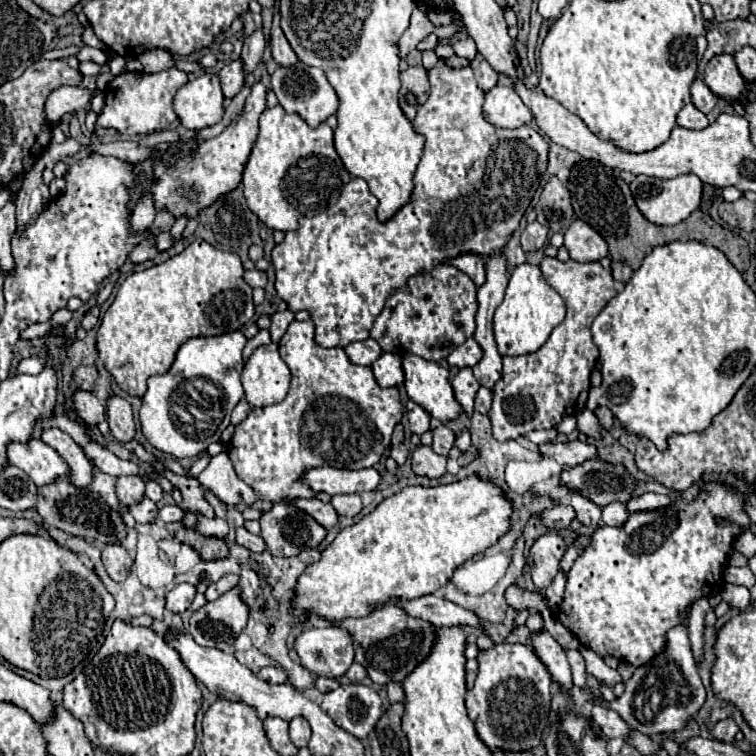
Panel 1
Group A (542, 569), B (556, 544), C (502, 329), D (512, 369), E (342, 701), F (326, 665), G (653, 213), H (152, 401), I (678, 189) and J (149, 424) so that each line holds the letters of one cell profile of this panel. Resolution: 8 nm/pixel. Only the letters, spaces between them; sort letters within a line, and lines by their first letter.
A B
C
D
E
F
G I
H J

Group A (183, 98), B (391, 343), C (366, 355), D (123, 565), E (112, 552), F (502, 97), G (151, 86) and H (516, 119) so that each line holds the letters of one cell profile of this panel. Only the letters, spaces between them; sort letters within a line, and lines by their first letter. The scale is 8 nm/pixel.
A
B
C
D E
F H
G

